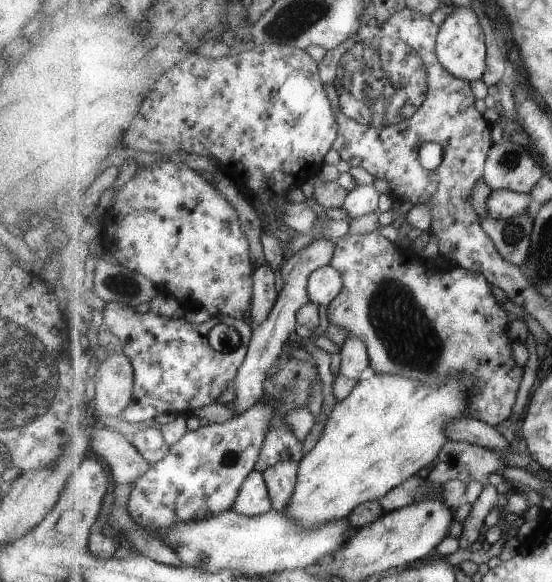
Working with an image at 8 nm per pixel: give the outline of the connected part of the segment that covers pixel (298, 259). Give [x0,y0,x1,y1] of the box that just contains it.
[231,238,336,417]

